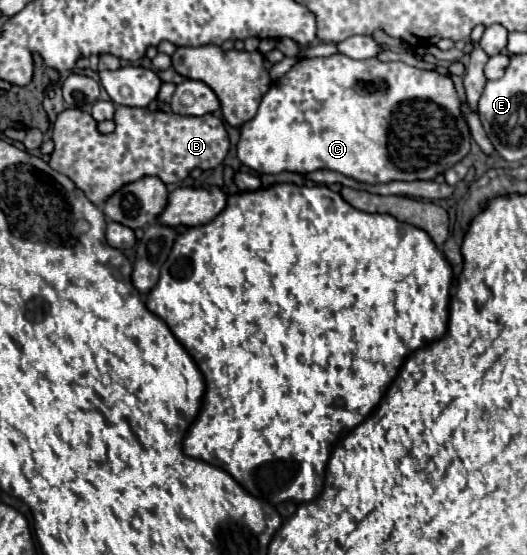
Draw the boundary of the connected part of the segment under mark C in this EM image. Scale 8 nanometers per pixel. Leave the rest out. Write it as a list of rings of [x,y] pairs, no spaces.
[[[333,54],[333,56],[327,56],[327,58],[301,60],[285,76],[281,76],[279,80],[273,82],[269,92],[263,96],[255,118],[241,126],[241,138],[239,138],[239,144],[237,144],[237,156],[239,156],[239,160],[245,166],[253,168],[259,174],[279,174],[283,170],[301,172],[301,174],[315,172],[315,170],[335,170],[335,172],[339,172],[343,176],[349,176],[349,178],[353,178],[357,182],[373,186],[373,184],[385,184],[385,182],[393,182],[393,180],[401,180],[401,182],[435,180],[437,174],[443,174],[447,168],[451,168],[453,164],[461,162],[467,156],[469,144],[471,144],[469,126],[465,122],[465,116],[461,112],[461,100],[459,100],[459,96],[457,96],[449,76],[439,74],[439,72],[419,70],[419,68],[407,66],[405,62],[381,62],[377,58],[353,60],[353,58],[347,58],[343,54]]]

